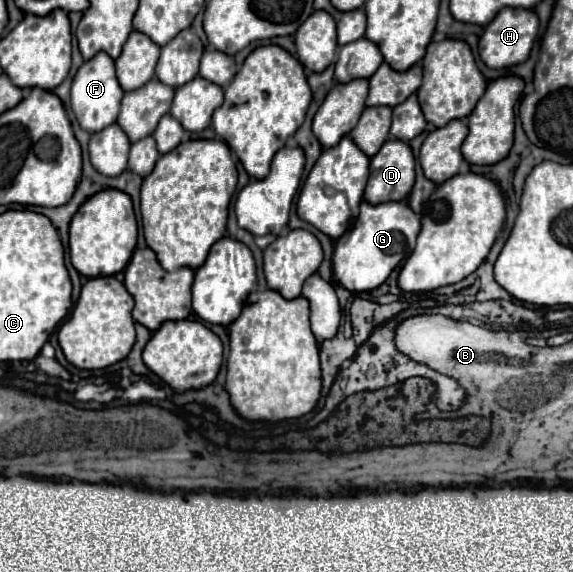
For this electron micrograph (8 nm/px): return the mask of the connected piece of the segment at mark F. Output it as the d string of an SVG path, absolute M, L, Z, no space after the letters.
M98 52L94 58L86 60L78 68L78 72L72 80L72 110L74 110L80 126L88 132L100 132L108 124L116 122L122 96L124 96L124 90L116 80L114 60L106 52Z

